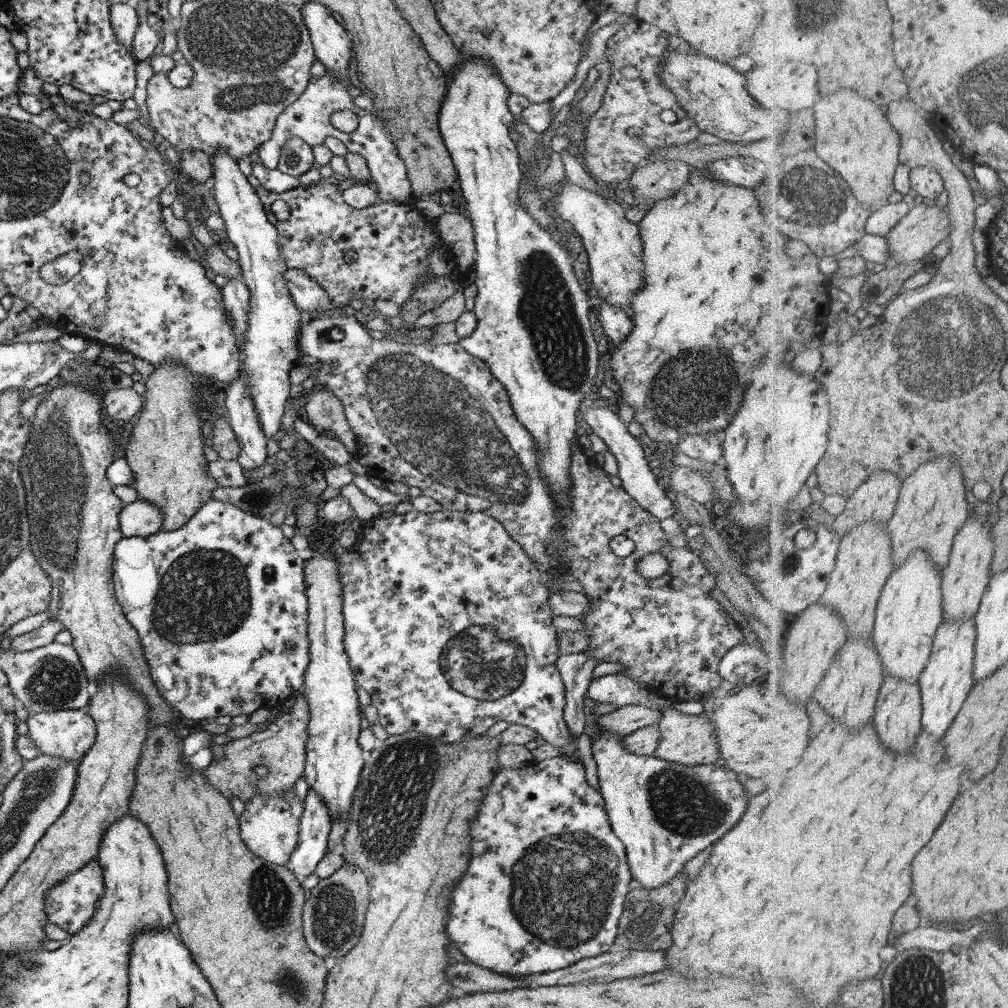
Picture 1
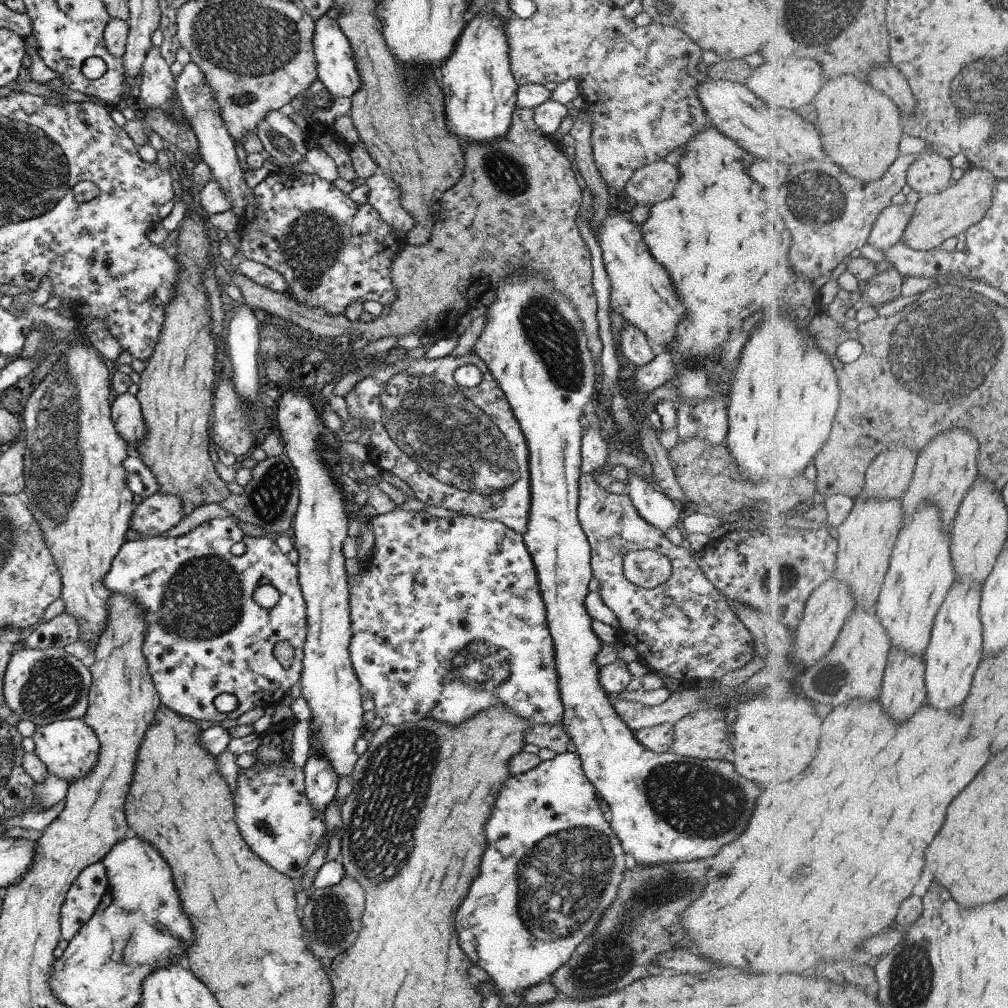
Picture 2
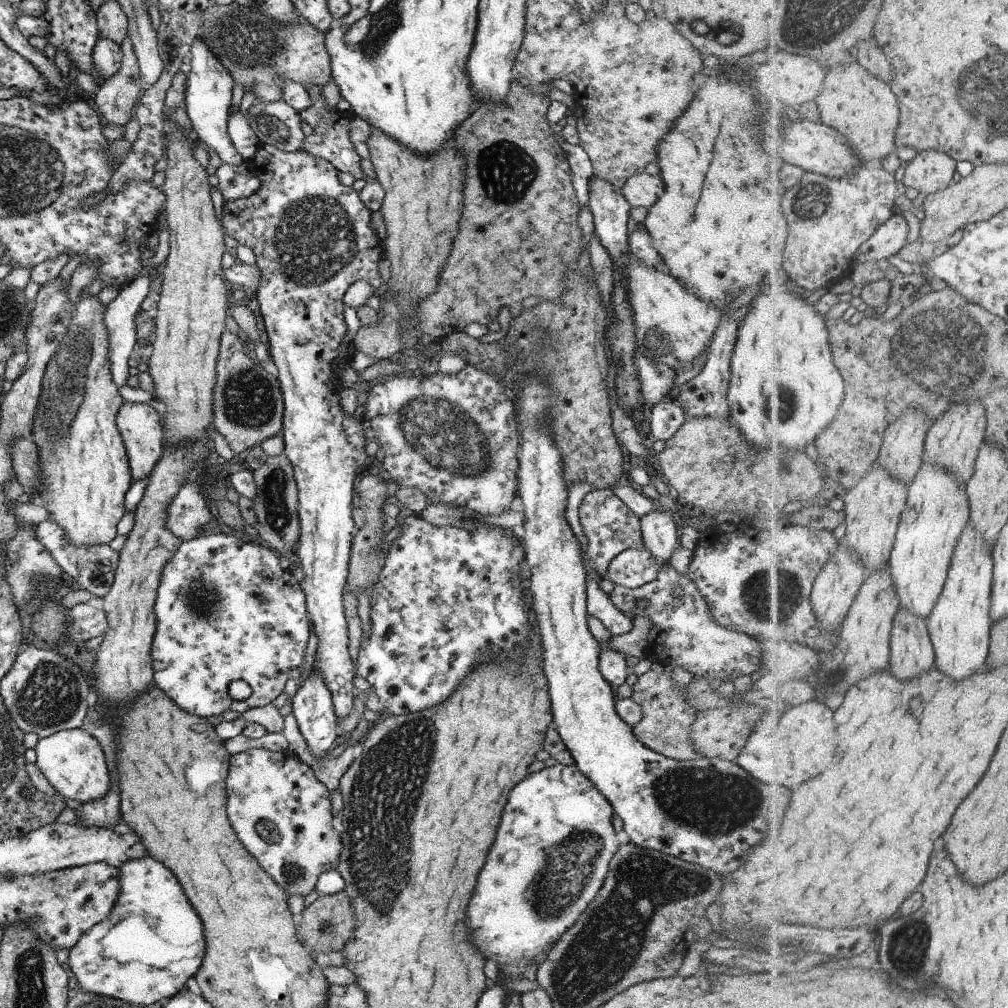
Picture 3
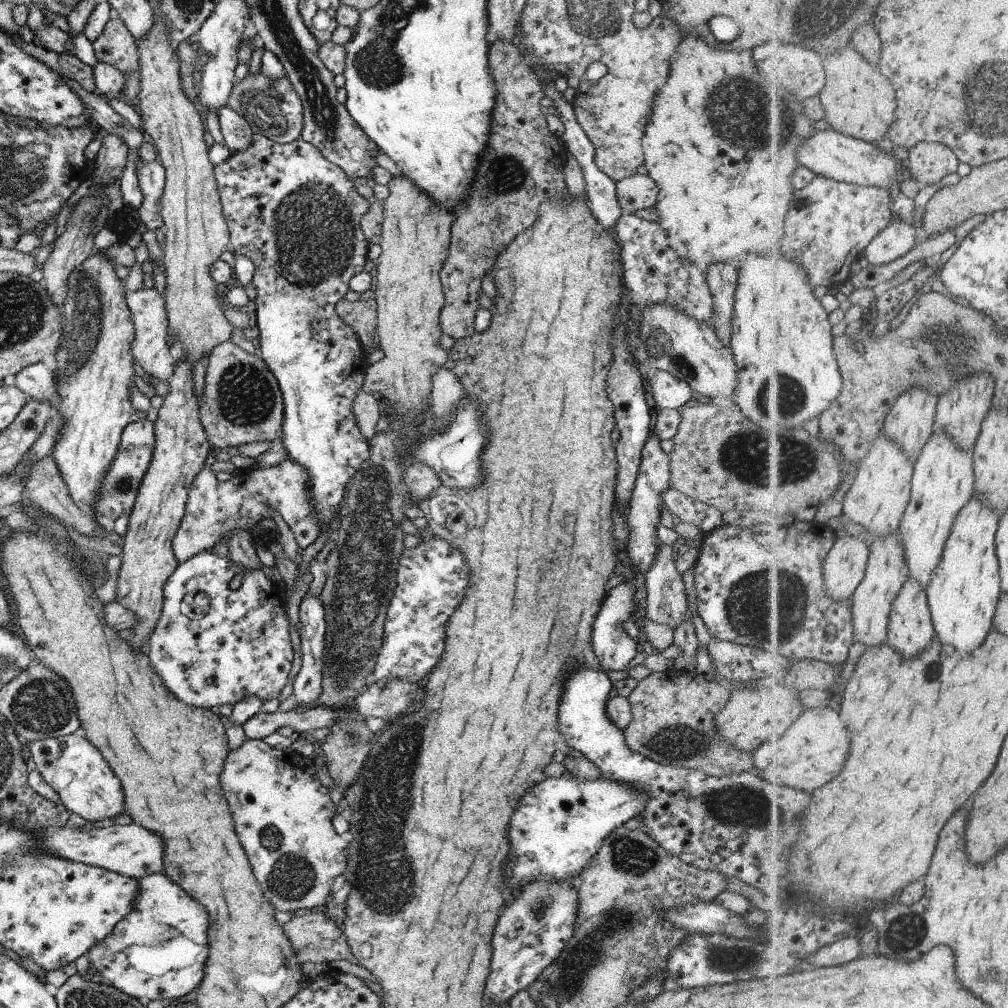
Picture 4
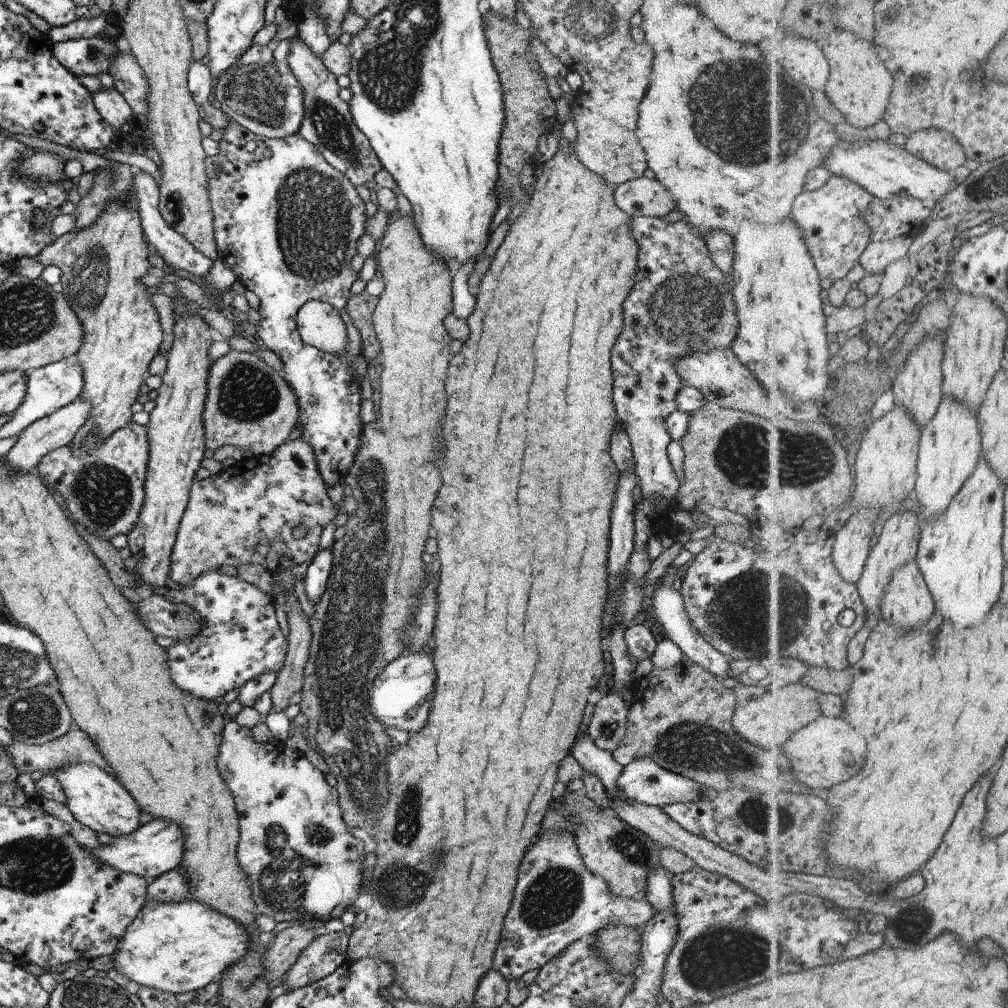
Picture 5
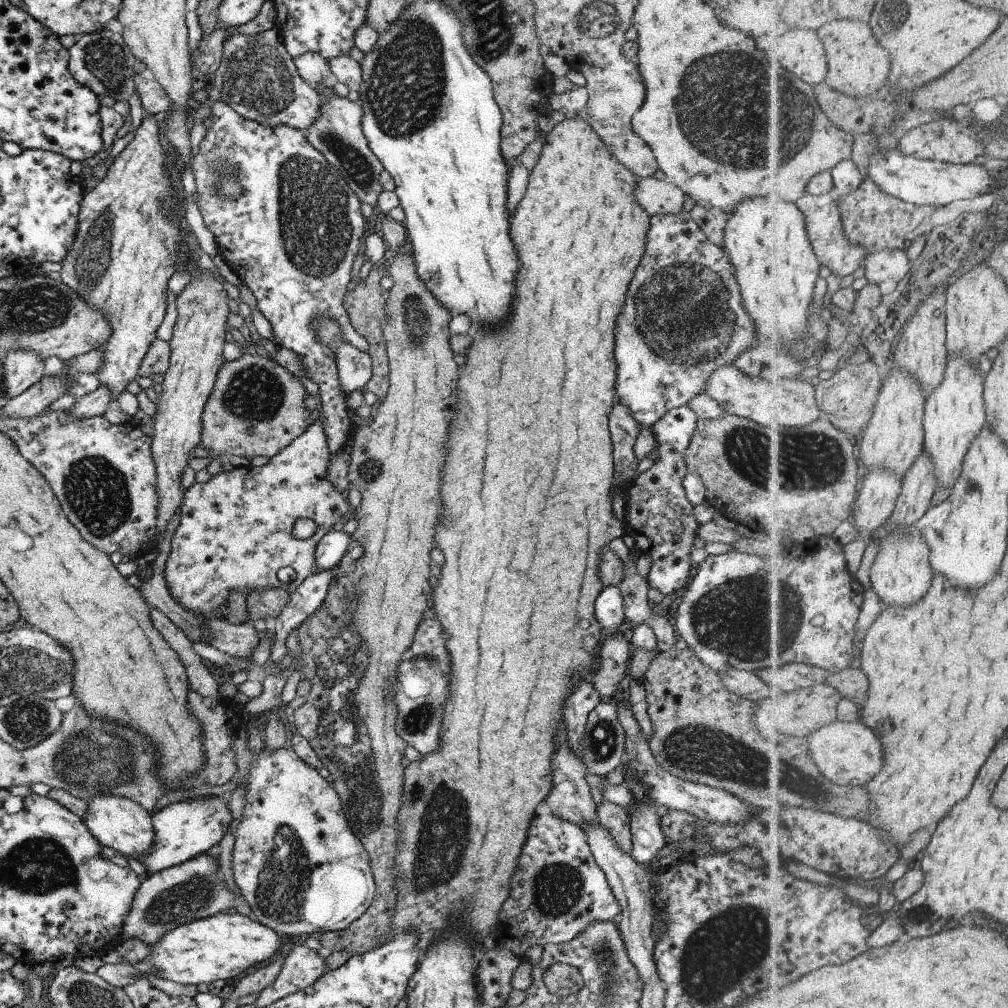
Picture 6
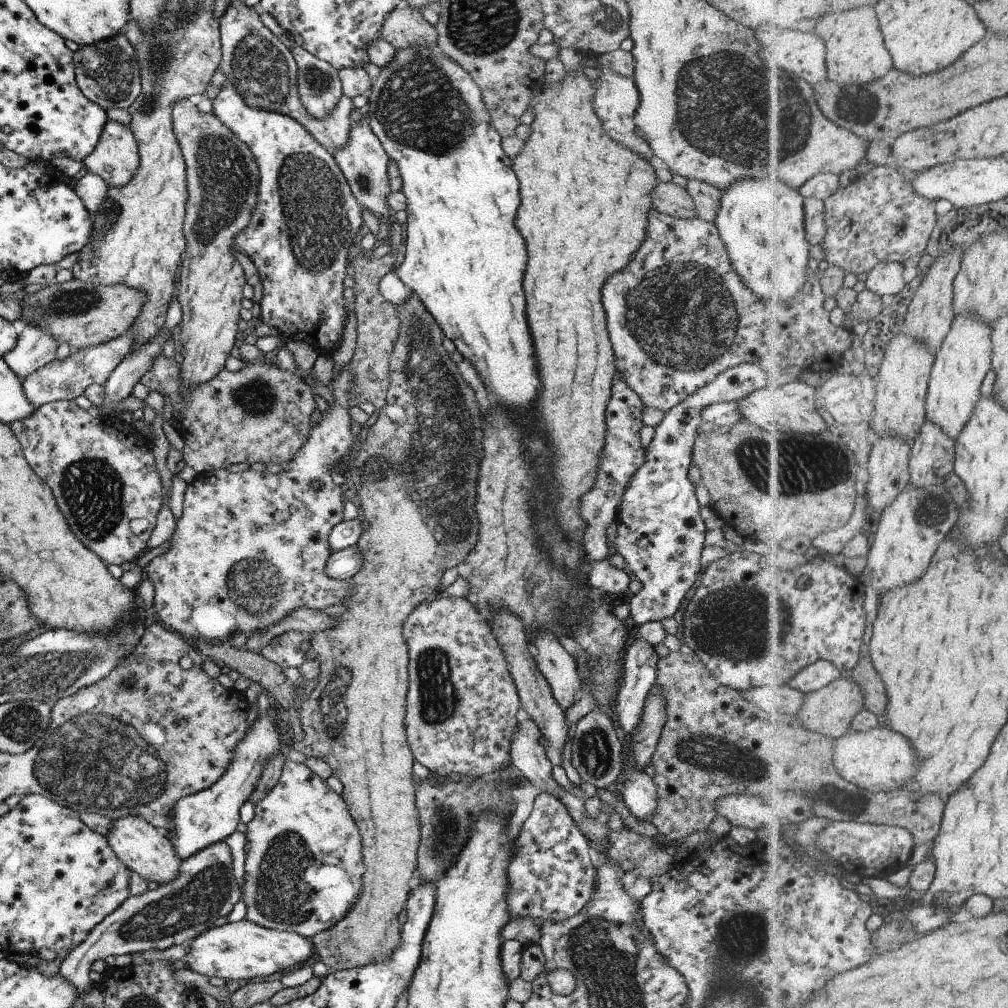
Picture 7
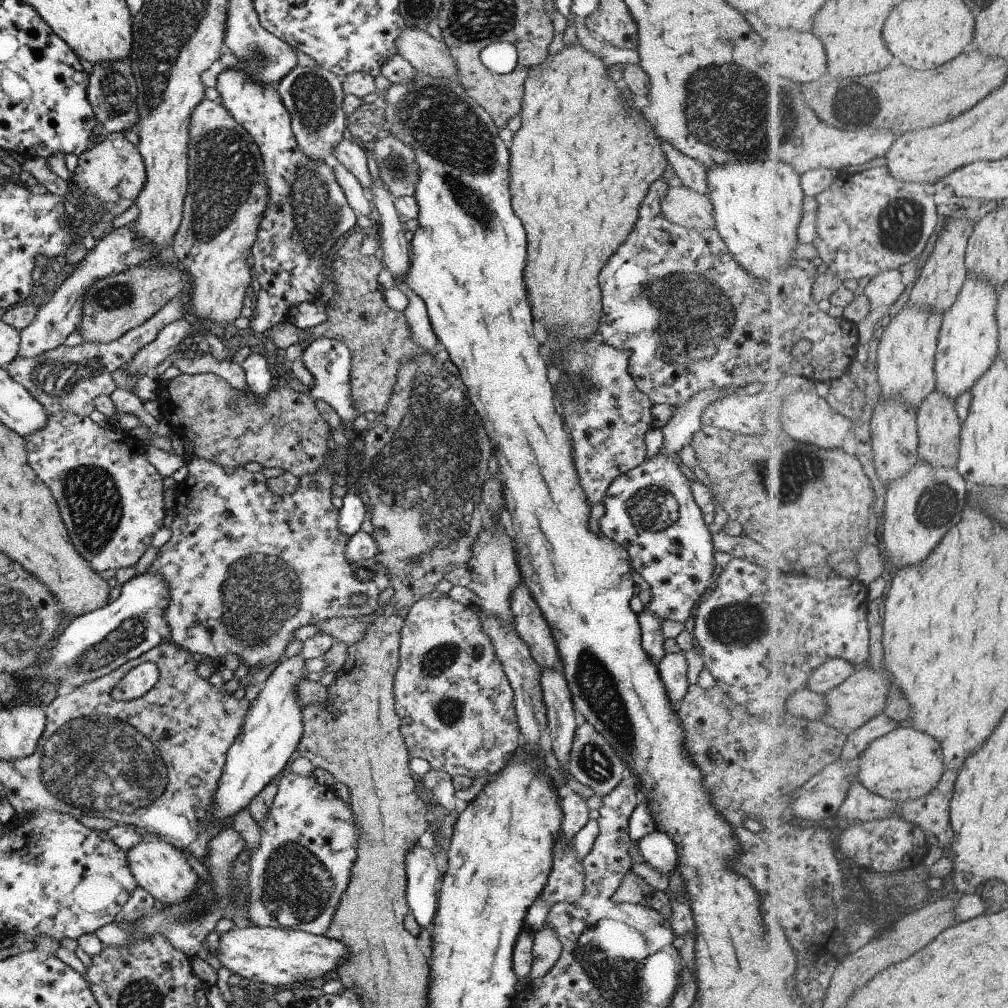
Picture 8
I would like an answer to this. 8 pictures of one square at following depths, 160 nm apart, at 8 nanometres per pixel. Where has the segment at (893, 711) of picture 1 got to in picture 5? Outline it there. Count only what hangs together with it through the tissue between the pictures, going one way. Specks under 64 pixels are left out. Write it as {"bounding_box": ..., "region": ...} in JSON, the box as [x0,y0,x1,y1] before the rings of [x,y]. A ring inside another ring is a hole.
{"bounding_box":[880,560,935,629],"region":[[[917,560],[908,562],[897,570],[880,607],[882,617],[906,629],[927,622],[935,610],[933,593]]]}

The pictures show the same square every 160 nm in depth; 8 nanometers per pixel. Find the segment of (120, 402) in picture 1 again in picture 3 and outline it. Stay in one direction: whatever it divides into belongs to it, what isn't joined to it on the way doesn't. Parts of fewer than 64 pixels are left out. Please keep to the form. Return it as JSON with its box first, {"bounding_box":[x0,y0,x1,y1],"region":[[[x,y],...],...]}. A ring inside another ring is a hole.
{"bounding_box":[115,401,165,482],"region":[[[125,401],[117,411],[115,424],[123,441],[132,482],[145,479],[158,457],[162,455],[165,432],[159,421],[159,414],[148,404]]]}

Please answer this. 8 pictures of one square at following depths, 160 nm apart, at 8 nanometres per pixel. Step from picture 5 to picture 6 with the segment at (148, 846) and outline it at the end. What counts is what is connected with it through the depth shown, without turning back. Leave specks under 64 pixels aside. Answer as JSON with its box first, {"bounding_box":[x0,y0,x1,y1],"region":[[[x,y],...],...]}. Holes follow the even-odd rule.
{"bounding_box":[137,795,232,874],"region":[[[207,795],[170,803],[153,813],[153,846],[147,853],[138,857],[137,861],[145,865],[148,874],[153,874],[198,854],[214,851],[232,820],[227,809],[228,801],[227,796]]]}

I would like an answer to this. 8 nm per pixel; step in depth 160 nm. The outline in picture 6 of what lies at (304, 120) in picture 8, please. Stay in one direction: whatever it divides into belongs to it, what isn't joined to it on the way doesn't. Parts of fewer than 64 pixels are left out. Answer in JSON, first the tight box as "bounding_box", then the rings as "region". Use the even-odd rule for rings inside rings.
{"bounding_box":[292,53,333,89],"region":[[[303,53],[292,58],[298,75],[314,89],[318,87],[329,88],[333,82],[328,61],[317,53]]]}

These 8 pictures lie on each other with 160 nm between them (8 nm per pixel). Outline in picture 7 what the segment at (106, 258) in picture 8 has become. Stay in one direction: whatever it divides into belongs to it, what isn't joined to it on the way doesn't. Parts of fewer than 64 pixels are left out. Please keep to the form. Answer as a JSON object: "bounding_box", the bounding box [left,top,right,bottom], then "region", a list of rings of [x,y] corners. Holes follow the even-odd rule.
{"bounding_box":[2,324,58,379],"region":[[[25,324],[14,347],[2,357],[5,364],[21,379],[54,359],[58,342],[43,327]]]}

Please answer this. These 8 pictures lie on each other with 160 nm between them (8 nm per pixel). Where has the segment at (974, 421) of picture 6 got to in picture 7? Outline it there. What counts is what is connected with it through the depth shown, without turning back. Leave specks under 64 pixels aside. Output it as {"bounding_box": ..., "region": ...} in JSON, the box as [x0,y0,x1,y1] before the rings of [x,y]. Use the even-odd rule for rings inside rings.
{"bounding_box":[926,314,994,440],"region":[[[961,314],[963,315],[956,315],[952,330],[949,331],[940,350],[936,352],[936,363],[930,376],[926,404],[927,420],[937,423],[955,440],[972,418],[973,411],[980,402],[981,384],[994,368],[994,327],[979,315]]]}

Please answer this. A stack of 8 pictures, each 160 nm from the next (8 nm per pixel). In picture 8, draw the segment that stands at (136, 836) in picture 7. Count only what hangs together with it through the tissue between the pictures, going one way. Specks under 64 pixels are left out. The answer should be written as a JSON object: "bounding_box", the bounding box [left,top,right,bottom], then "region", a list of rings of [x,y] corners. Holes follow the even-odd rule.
{"bounding_box":[126,839,198,906],"region":[[[157,839],[142,840],[126,852],[128,867],[136,883],[163,906],[178,905],[190,897],[198,884],[197,875],[187,863],[183,851]]]}

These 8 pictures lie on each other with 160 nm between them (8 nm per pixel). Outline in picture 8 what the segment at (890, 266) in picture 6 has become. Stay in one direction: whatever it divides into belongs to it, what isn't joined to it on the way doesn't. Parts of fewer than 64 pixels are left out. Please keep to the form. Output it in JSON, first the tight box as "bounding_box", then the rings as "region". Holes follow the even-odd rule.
{"bounding_box":[863,269,905,310],"region":[[[893,269],[870,279],[863,294],[871,301],[872,310],[877,310],[879,306],[888,308],[891,304],[895,304],[903,292],[905,284],[901,280],[901,272]]]}

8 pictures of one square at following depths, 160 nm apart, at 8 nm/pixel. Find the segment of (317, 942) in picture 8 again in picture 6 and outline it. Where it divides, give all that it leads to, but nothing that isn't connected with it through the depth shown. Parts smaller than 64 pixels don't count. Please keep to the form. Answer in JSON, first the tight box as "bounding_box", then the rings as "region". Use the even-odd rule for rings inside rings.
{"bounding_box":[150,912,281,984],"region":[[[235,912],[196,920],[168,930],[151,947],[150,963],[165,980],[179,984],[209,984],[213,980],[235,978],[247,968],[261,966],[272,954],[277,955],[281,939],[276,932],[263,926],[250,916]]]}

